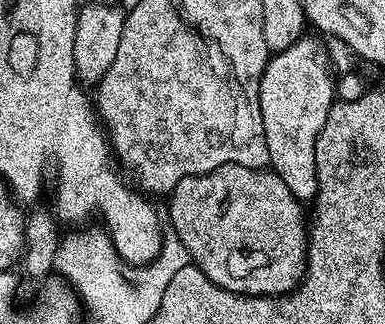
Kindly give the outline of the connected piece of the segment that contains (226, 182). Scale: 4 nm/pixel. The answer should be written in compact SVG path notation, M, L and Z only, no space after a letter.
M225 164L208 174L184 178L174 187L173 192L169 193L168 200L170 200L170 224L174 227L171 228L173 235L177 236L178 241L186 248L186 255L194 267L199 268L209 280L216 282L216 286L220 286L224 290L239 292L245 296L283 296L301 284L302 273L306 271L307 237L307 233L304 231L304 216L302 220L303 205L294 197L292 190L288 190L288 186L284 186L284 182L273 170L249 168L239 164Z

